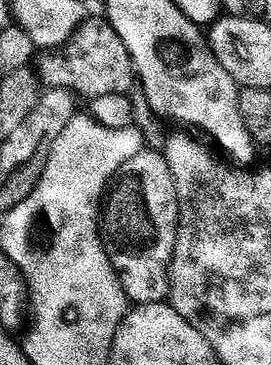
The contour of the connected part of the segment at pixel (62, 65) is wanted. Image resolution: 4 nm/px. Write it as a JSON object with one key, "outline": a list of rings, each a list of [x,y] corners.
{"outline":[[[85,16],[80,26],[62,42],[45,48],[35,58],[34,68],[41,86],[49,89],[68,89],[77,98],[91,99],[111,93],[129,92],[134,83],[132,57],[118,31],[103,16]]]}

